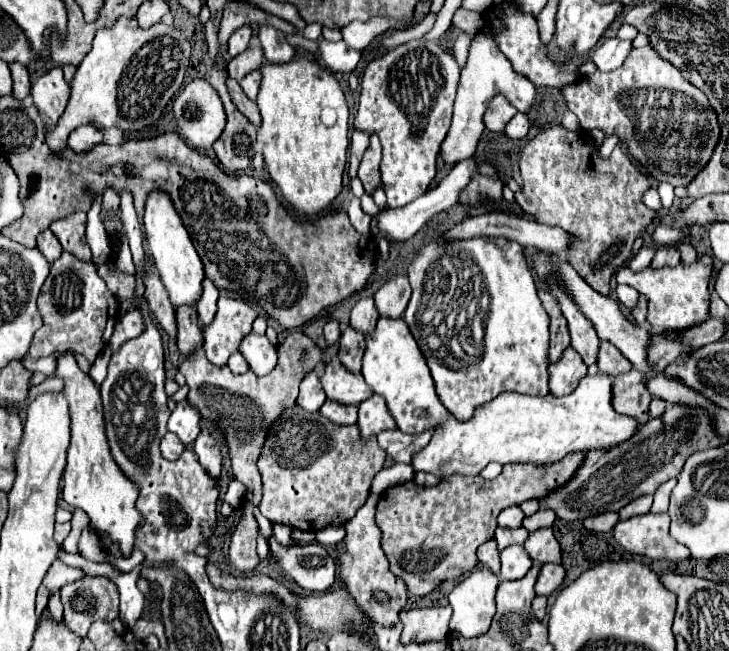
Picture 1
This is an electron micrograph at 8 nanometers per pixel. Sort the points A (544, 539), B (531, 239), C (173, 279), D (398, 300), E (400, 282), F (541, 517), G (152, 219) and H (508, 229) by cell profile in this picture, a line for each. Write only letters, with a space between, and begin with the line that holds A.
A
B H
C G
D E
F

